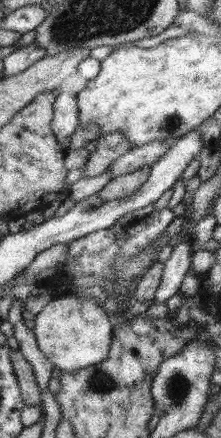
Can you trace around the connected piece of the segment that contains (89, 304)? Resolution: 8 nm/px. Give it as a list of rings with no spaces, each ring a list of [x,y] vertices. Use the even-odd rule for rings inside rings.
[[[67,290],[55,295],[36,315],[32,331],[45,358],[63,372],[75,372],[103,362],[109,354],[113,340],[113,326],[103,305],[91,296],[71,296]]]

